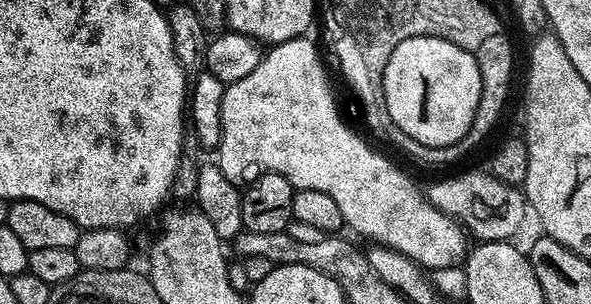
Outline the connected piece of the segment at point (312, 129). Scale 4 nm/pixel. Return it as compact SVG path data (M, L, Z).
M310 36L293 38L287 42L271 45L263 53L262 58L256 64L256 68L252 68L252 72L248 76L244 76L244 80L236 80L227 85L224 92L224 100L222 101L222 135L220 136L220 144L216 148L217 154L216 165L222 169L224 176L229 178L235 177L236 172L234 170L241 168L243 158L246 162L255 162L256 165L262 166L258 168L261 168L263 171L284 176L294 185L295 190L328 192L328 196L332 196L332 200L336 200L336 205L340 208L342 221L347 227L351 226L356 233L363 234L366 238L371 238L369 240L371 243L386 246L389 250L395 250L403 254L427 271L449 270L457 267L468 253L468 245L466 246L466 238L468 239L467 231L459 223L455 222L453 218L449 218L447 214L437 210L430 202L429 197L423 191L422 194L418 191L417 184L400 167L393 166L384 155L377 154L360 135L353 134L346 127L345 120L338 115L338 110L334 107L334 94L330 91L330 82L326 79L325 68L322 67L322 58L318 55L318 50L314 47L314 42L310 39Z

